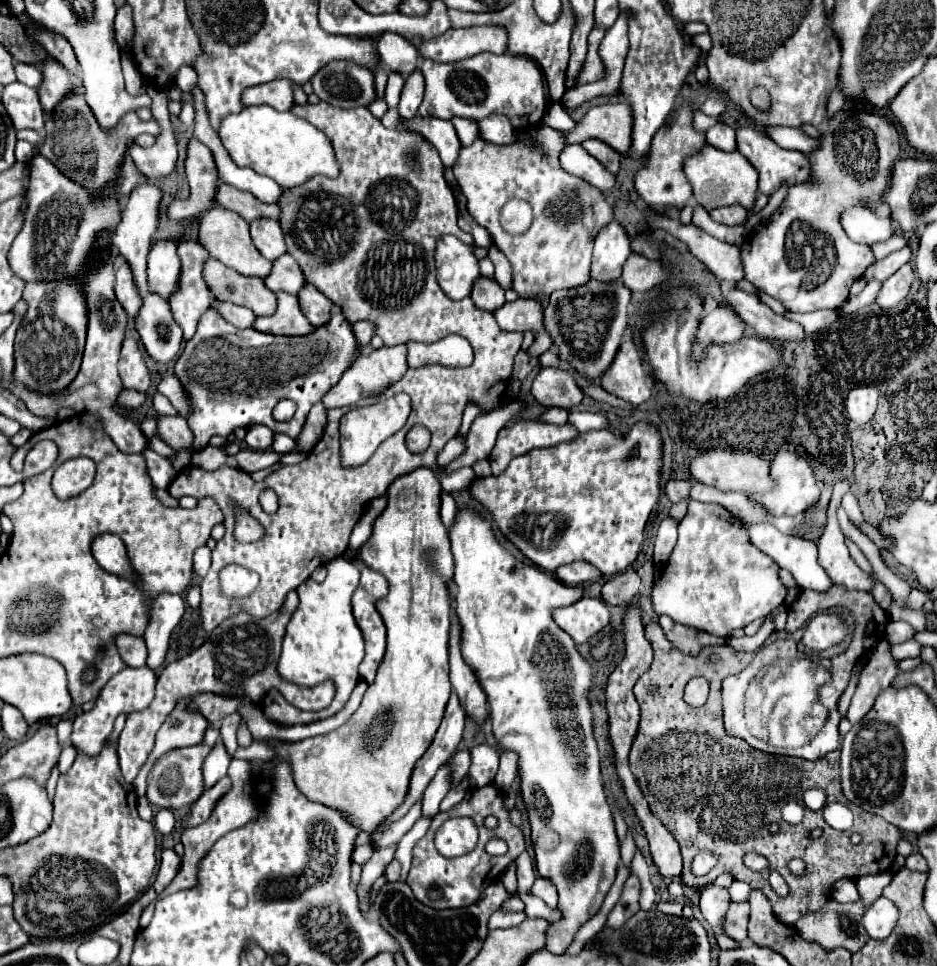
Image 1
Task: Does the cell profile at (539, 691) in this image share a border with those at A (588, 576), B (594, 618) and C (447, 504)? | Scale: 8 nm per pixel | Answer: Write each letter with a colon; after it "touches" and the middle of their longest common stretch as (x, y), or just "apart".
A: touches (571, 584)
B: touches (558, 625)
C: touches (454, 521)

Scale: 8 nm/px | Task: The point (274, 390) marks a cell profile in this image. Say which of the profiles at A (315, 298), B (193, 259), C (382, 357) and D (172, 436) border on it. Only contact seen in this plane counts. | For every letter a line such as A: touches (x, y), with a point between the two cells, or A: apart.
A: touches (329, 321)
B: touches (198, 322)
C: touches (342, 374)
D: touches (192, 433)

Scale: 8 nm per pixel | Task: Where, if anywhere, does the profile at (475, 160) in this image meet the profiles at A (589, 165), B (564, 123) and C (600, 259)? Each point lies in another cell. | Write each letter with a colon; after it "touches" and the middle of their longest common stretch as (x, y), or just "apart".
A: touches (577, 175)
B: touches (553, 127)
C: touches (593, 248)

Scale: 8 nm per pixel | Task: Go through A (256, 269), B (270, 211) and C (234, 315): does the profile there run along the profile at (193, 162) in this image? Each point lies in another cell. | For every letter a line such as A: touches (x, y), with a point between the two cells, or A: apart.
A: touches (209, 209)
B: touches (216, 194)
C: apart

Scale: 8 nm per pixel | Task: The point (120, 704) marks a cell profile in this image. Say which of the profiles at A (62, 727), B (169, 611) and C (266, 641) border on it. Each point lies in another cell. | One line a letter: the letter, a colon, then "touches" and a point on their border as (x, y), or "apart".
A: touches (71, 733)
B: touches (150, 668)
C: touches (150, 702)

